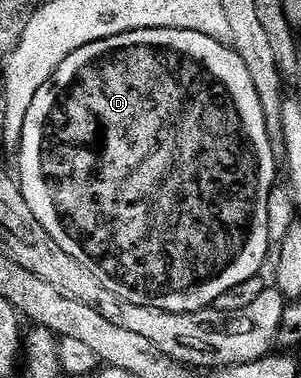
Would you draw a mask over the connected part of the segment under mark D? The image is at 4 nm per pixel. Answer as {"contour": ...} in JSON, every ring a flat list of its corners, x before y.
{"contour":[[181,29,130,31,122,35,114,35,110,39,95,41,78,51,74,51,74,55,67,57,56,68,55,75,44,84,42,91,38,91,38,95,34,95,34,103,30,103,30,111,26,115,26,127,22,131,22,139,18,150,18,156,20,156,18,184,24,193,26,203,30,203,30,211,34,211,38,223,42,223,42,227,46,227,50,239,54,239,54,243,58,243,58,247,62,247,62,251,66,251,66,255,71,255,75,261,82,263,82,267,86,267,86,271,93,273,98,278,98,283,102,283,102,287,106,287,106,291,110,291,130,303,138,303,142,307,158,307,162,311,174,311,175,313,193,313,199,309,212,307,220,295,224,295,226,291,230,291,232,287,244,283,251,277,257,276,261,272,260,268,266,265,268,261,270,238,268,236,266,211,268,210,268,199,277,184,276,165,278,169,278,157,277,154,275,157,272,151,272,144,274,143,267,131,258,91,255,90,254,82,246,69,246,64,236,54,231,44,215,41,210,39,210,35,202,35,198,31,182,31]]}

